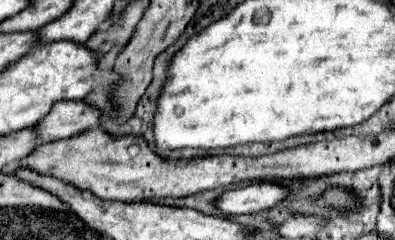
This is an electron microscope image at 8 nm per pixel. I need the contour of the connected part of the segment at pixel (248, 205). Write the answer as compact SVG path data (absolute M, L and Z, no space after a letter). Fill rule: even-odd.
M254 183L240 189L224 191L216 201L214 207L224 215L244 215L244 213L258 213L270 209L280 199L286 197L286 189L278 183Z

